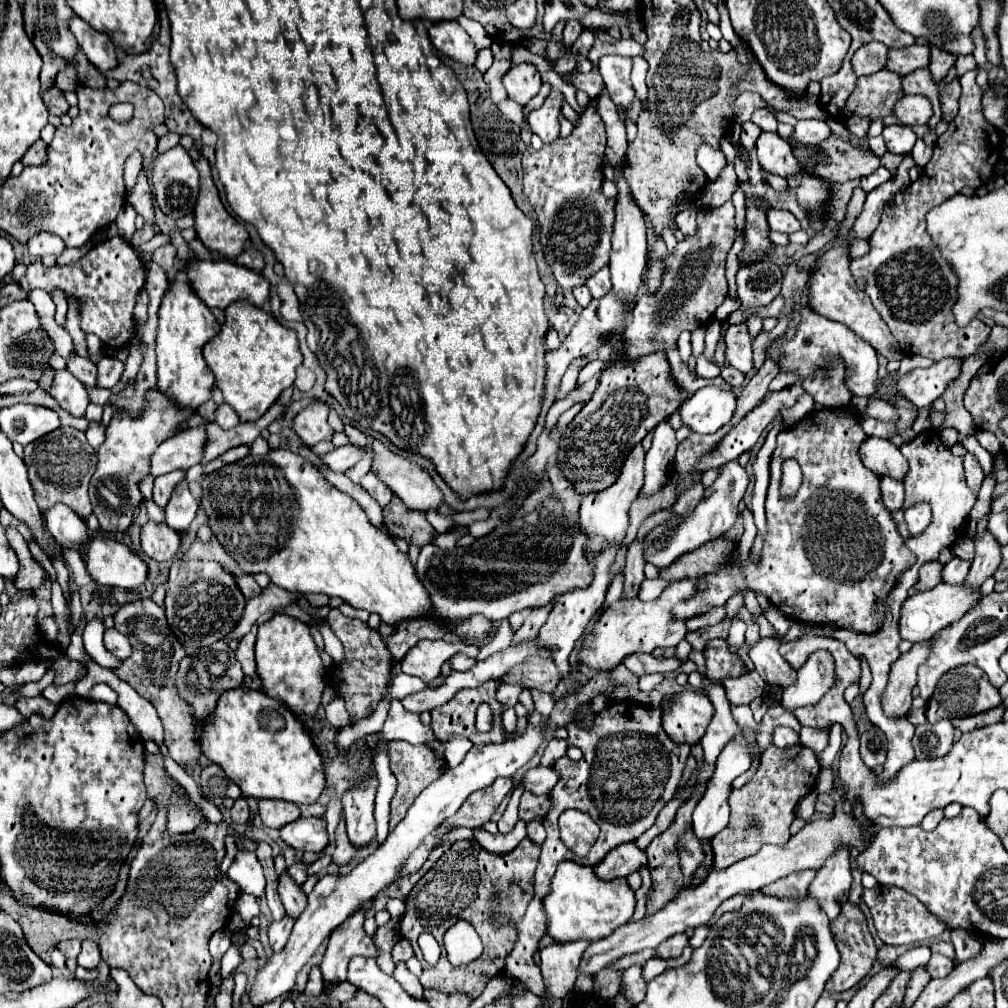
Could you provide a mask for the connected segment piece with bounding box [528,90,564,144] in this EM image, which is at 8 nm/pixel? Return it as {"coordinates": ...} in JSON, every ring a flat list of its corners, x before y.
{"coordinates":[[552,90,550,96,546,98,544,106,534,110,534,112,530,112,530,116,528,116,532,132,538,134,544,144,550,144,560,136,558,116,560,116,562,100,564,100,564,96,558,90]]}

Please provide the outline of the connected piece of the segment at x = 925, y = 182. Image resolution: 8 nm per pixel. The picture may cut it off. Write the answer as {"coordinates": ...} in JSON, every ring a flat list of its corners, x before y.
{"coordinates":[[974,70,960,78,960,112,934,146,934,156,926,164,930,174,924,172,922,178,886,202,880,224,870,238,870,252,850,264,858,288,872,298,872,306,884,318,902,350,930,360,942,360,946,356,974,356,990,336,990,326,978,318,972,318,964,328,956,324,952,304,958,300,958,276,950,270,950,264,942,258,938,244,926,232,928,210,956,196,964,186,980,188,990,180,994,166,1000,162,998,148,990,142,988,122,984,122,982,116,982,94,974,78]]}

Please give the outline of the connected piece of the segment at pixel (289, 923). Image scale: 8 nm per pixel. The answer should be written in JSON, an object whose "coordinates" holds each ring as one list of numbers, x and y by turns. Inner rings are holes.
{"coordinates":[[286,916,280,922,272,922,268,926,268,938,270,938,270,946,274,952,280,952,286,946,292,926,294,926,294,920,286,918]]}

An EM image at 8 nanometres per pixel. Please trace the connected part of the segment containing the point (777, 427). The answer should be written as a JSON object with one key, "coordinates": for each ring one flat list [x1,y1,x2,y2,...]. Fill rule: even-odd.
{"coordinates":[[778,422,772,426,772,430,766,436,766,442,762,444,760,452,754,458,752,472,754,472,754,490,752,490,752,504,750,510,754,514,754,524,758,528,756,542,752,546,752,552,758,554,758,546,762,546,762,536,766,532,766,516,764,516,764,500,766,500,766,490,770,482,770,458,776,448,776,436,786,428,784,422]]}

